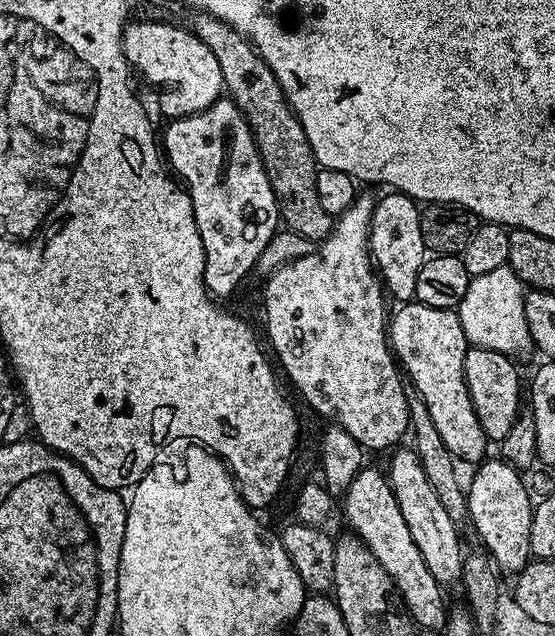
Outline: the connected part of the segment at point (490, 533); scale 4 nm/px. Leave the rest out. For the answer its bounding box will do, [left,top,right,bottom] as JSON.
[466,457,534,573]

